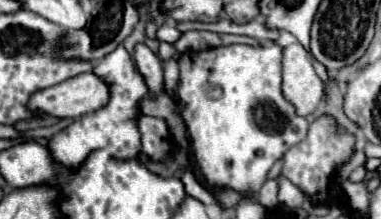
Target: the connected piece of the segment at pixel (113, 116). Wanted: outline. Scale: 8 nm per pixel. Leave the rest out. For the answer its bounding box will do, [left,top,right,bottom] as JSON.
[49,45,147,169]

